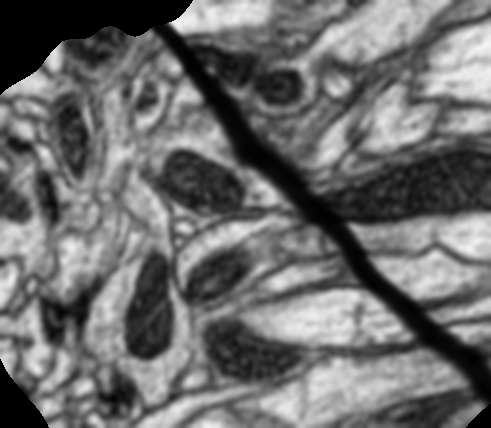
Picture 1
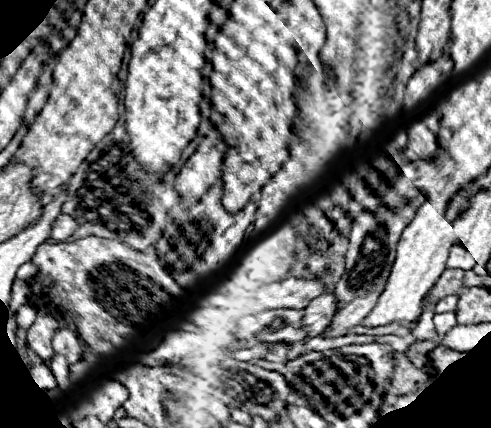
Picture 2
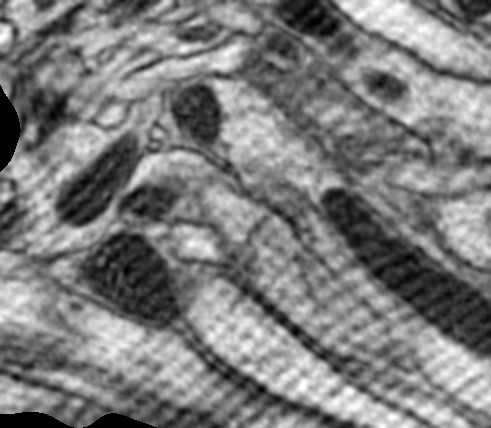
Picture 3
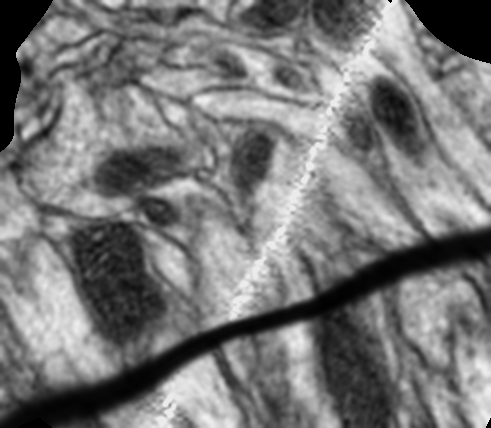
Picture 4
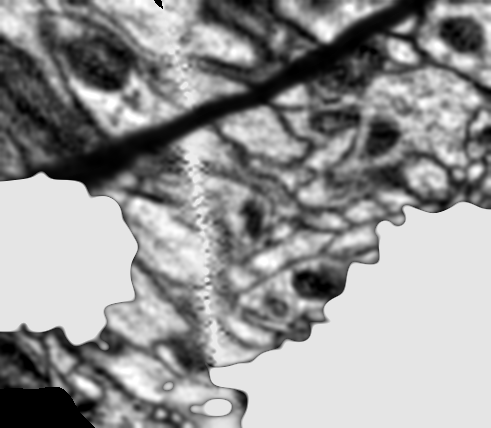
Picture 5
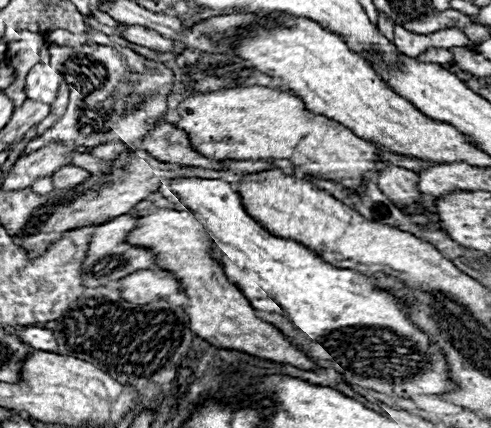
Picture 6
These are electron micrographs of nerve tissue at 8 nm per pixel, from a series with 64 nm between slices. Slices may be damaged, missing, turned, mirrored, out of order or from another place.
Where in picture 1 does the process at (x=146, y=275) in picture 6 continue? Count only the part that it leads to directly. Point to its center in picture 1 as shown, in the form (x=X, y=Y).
(x=297, y=274)

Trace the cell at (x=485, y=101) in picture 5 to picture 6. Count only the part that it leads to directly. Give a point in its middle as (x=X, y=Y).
(x=17, y=292)

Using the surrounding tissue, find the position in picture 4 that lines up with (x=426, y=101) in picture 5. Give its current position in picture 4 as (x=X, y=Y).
(x=66, y=177)

